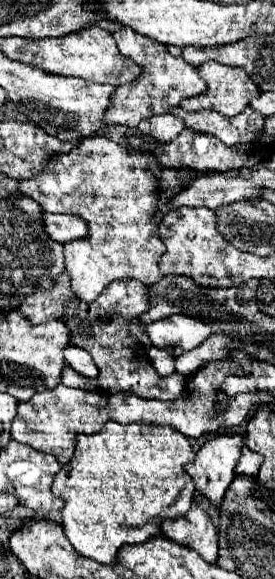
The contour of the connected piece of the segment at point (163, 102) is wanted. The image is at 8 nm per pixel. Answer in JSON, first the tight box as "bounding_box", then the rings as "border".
{"bounding_box":[102,27,206,129],"border":[[[120,27],[114,33],[114,39],[120,53],[126,53],[132,61],[148,61],[148,63],[142,65],[140,77],[136,77],[130,85],[122,85],[114,91],[114,95],[110,97],[110,107],[102,117],[106,125],[124,125],[136,129],[142,119],[152,117],[156,113],[172,111],[174,107],[178,107],[182,99],[200,95],[206,89],[206,83],[198,77],[196,67],[182,61],[182,57],[172,57],[166,45],[150,37],[142,37],[140,33],[134,33],[134,29],[126,29],[126,27]]]}

